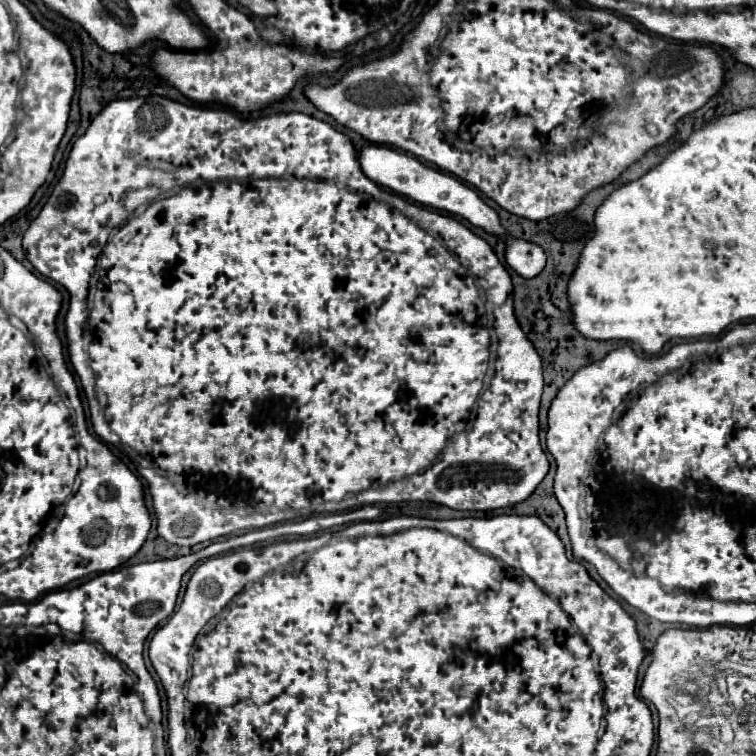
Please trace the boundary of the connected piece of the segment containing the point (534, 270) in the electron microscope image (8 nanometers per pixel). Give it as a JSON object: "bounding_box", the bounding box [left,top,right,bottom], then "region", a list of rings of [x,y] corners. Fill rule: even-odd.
{"bounding_box":[507,238,545,278],"region":[[[507,238],[507,264],[523,278],[535,278],[545,268],[545,252],[527,240]]]}

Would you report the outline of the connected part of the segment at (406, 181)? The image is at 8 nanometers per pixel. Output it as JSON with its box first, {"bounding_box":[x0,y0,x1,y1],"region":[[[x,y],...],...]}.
{"bounding_box":[359,146,507,238],"region":[[[385,146],[363,148],[361,154],[359,154],[359,162],[361,162],[361,168],[363,168],[365,176],[371,178],[373,182],[377,182],[379,186],[387,186],[387,188],[391,188],[399,194],[405,194],[419,204],[425,204],[425,206],[431,206],[431,208],[437,208],[437,210],[445,210],[449,214],[461,214],[473,226],[479,226],[487,232],[493,232],[493,234],[499,234],[499,236],[507,238],[507,234],[503,234],[503,228],[499,226],[497,212],[493,208],[489,208],[473,188],[465,186],[457,178],[447,176],[443,172],[437,172],[433,168],[427,168],[427,166],[419,164],[417,158],[411,158],[407,154],[395,152],[395,150],[385,148]]]}

